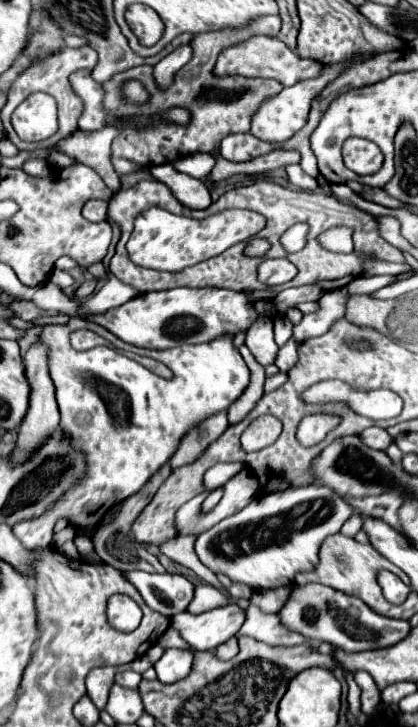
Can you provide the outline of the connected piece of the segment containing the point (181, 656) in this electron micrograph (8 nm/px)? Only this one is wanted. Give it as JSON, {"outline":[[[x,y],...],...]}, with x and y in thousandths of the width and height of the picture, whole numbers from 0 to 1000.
{"outline":[[[397,893],[392,901],[368,912],[378,937],[416,939],[440,934],[459,920],[459,898],[435,893]]]}

